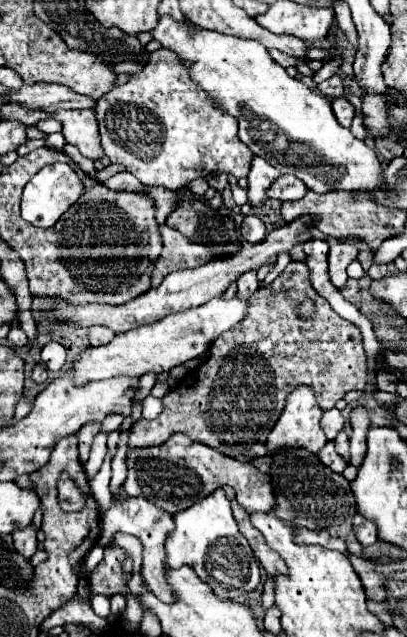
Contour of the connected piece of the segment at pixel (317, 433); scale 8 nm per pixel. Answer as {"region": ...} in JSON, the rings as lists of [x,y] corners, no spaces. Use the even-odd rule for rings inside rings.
{"region":[[[299,386],[291,398],[287,398],[285,410],[269,434],[267,452],[275,454],[283,448],[305,448],[317,454],[327,444],[319,426],[321,414],[323,410],[317,406],[315,392],[307,386]]]}

